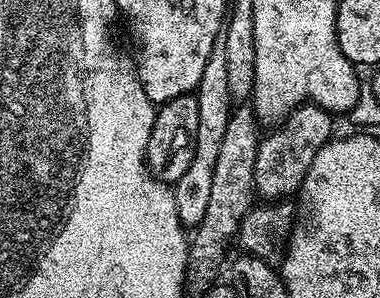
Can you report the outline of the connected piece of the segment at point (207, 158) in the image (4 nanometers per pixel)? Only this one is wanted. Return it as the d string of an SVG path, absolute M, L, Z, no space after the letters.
M215 46L208 58L208 66L204 66L204 74L200 74L200 82L196 89L200 122L196 126L196 142L192 166L180 174L180 178L172 186L172 195L176 202L176 214L182 227L193 230L204 218L212 190L212 170L216 170L216 157L220 155L220 141L224 139L224 129L228 127L228 118L232 111L232 101L228 90L227 59L222 46Z

